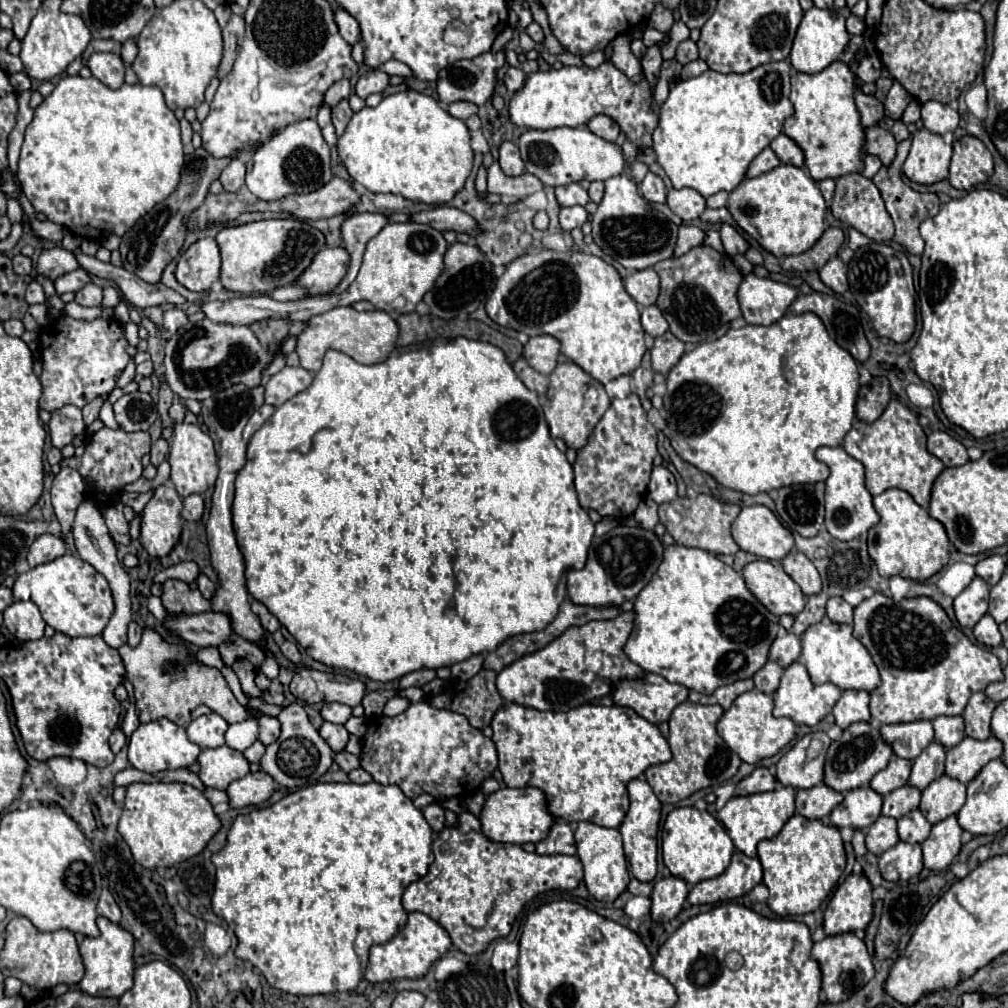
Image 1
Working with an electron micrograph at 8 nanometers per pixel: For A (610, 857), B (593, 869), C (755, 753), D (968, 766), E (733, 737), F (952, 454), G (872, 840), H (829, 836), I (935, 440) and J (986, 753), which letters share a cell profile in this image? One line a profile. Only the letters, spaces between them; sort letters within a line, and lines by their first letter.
A B
C E
D J
F I
G
H

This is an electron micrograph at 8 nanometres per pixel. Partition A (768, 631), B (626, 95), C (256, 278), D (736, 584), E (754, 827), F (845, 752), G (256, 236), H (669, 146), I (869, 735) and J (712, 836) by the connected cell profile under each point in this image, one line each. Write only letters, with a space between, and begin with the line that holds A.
A D
B
C G
E
F I
H
J

